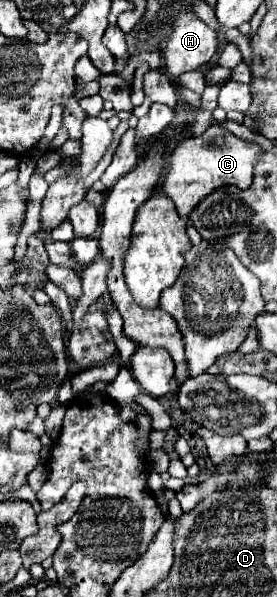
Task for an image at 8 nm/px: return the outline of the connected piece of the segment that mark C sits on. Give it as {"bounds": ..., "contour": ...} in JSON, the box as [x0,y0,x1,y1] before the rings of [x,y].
{"bounds":[161,127,261,219],"contour":[[[209,127],[203,135],[183,139],[169,151],[169,171],[161,185],[161,193],[173,199],[181,219],[187,219],[191,209],[217,187],[249,187],[253,181],[253,165],[259,151],[261,147],[257,143],[243,141],[221,127]]]}

